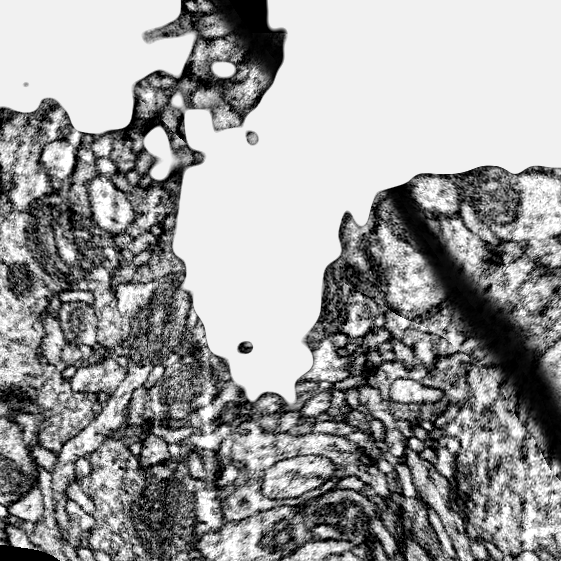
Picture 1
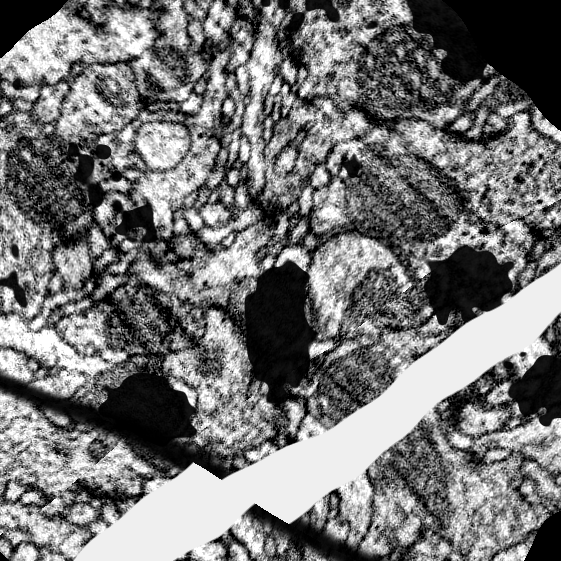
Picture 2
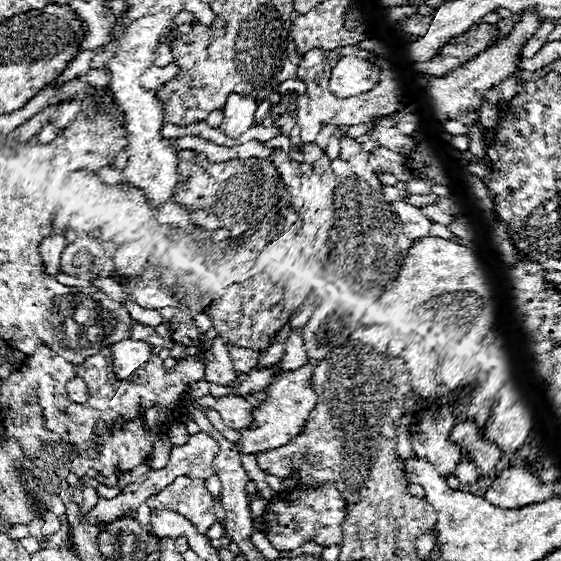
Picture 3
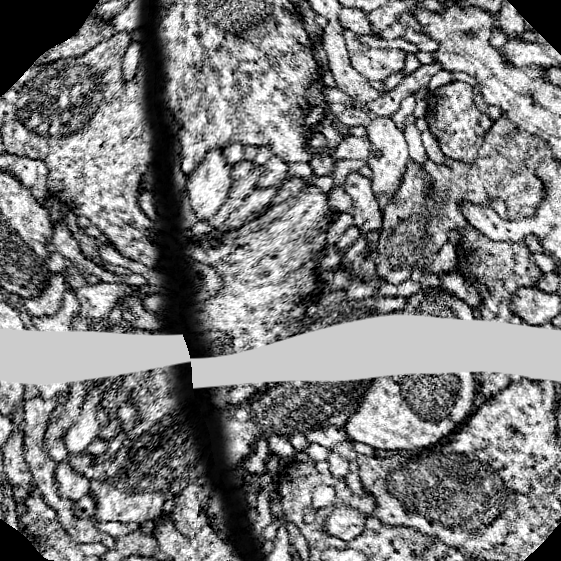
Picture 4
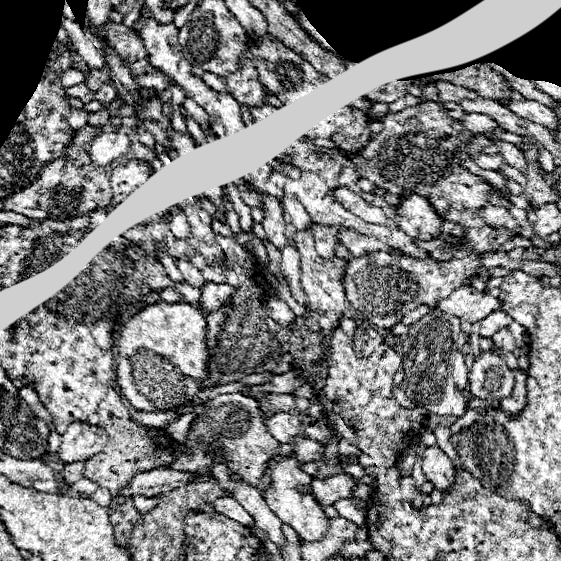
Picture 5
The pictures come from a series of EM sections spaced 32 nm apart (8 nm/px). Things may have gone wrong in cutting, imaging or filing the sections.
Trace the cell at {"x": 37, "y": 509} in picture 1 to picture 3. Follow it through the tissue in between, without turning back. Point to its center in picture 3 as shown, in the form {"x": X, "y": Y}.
{"x": 94, "y": 10}

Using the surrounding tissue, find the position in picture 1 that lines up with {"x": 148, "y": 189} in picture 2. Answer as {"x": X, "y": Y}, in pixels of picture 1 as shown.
{"x": 252, "y": 460}

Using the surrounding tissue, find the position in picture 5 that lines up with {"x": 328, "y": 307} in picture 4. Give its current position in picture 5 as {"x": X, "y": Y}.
{"x": 274, "y": 365}

